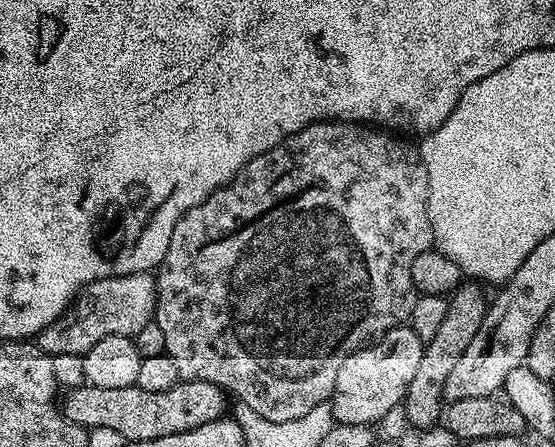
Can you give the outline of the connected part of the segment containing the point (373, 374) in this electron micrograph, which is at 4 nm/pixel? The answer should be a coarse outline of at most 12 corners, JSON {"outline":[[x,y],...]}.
{"outline":[[401,325],[346,357],[337,424],[376,425],[405,398],[425,340]]}

